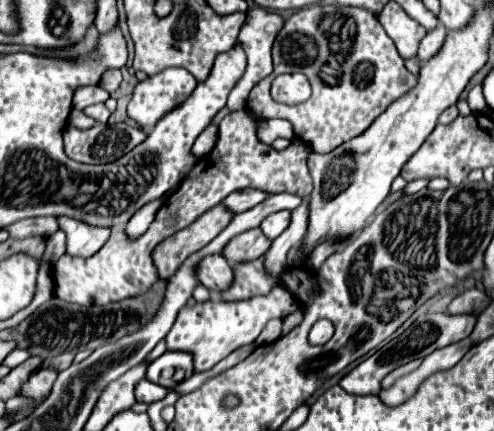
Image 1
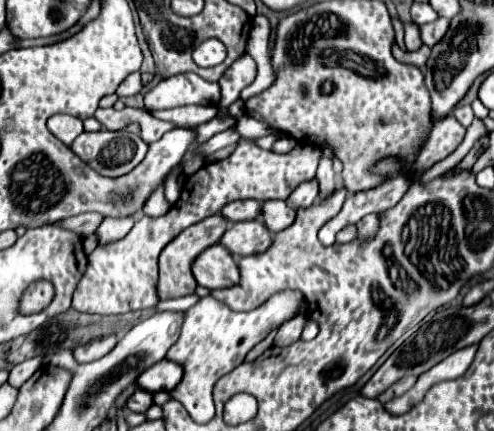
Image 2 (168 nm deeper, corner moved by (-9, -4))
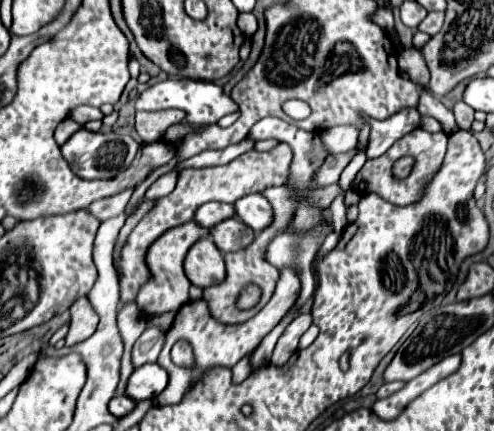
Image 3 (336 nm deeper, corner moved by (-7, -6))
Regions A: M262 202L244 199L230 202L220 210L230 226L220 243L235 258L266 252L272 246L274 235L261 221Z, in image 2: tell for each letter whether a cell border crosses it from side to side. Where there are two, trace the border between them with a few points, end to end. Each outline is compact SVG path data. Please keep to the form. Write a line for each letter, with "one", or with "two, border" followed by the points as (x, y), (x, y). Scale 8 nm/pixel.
A: two, border (260, 218), (234, 221), (230, 224)

